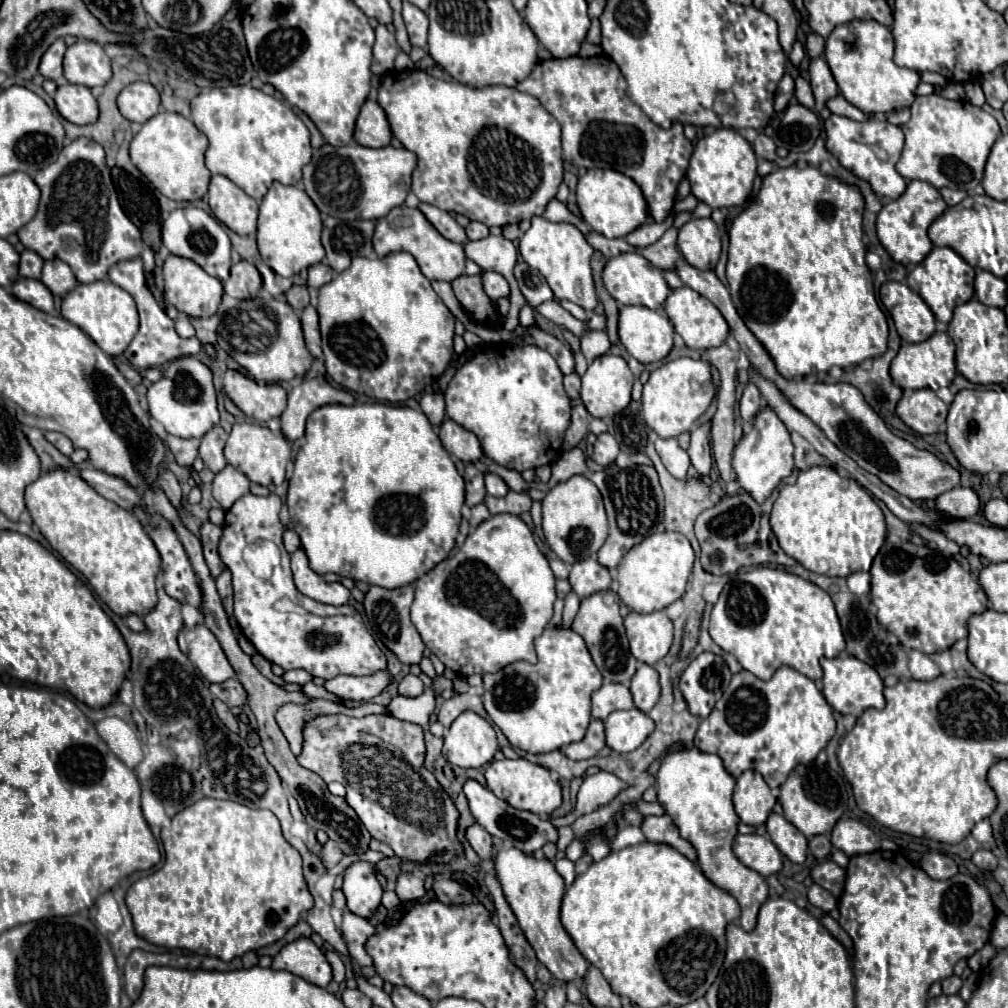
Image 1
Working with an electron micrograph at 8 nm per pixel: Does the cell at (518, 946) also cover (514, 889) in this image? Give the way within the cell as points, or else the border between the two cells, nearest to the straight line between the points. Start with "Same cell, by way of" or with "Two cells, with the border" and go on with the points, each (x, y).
Two cells, with the border (496, 874), (501, 883), (505, 898), (513, 914), (515, 914), (520, 929), (523, 931), (524, 937), (535, 951), (538, 963)

